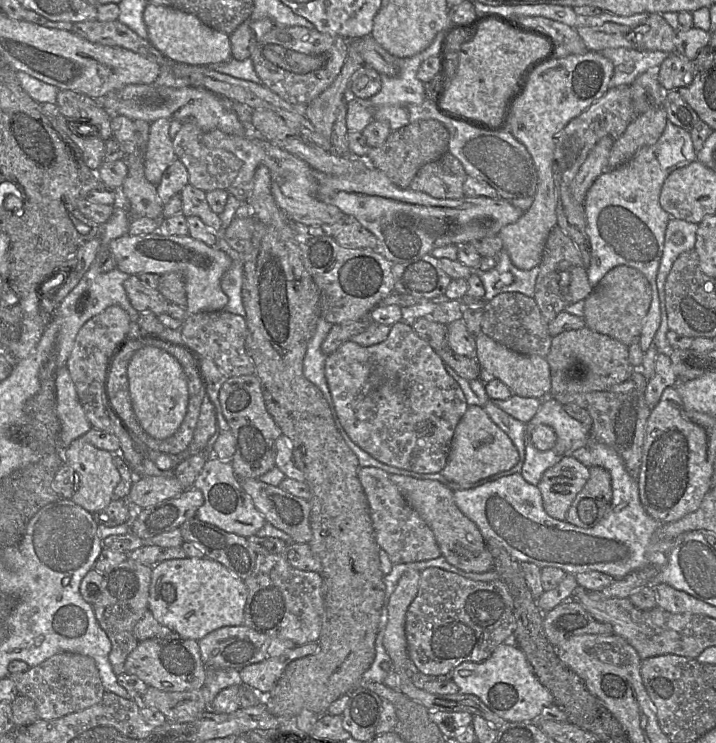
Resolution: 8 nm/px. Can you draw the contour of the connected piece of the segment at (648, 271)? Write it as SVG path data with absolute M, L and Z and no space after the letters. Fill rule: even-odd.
M667 121L657 142L642 148L627 163L602 173L587 191L584 201L591 252L587 276L591 286L595 288L611 269L619 265L638 270L650 283L652 300L639 341L643 353L652 345L661 324L656 278L671 216L660 205L660 192L669 174L696 161L696 155L690 133Z

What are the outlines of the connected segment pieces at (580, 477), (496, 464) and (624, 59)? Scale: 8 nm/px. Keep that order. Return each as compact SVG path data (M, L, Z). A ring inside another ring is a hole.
M566 456L548 468L537 485L548 515L565 521L569 507L589 476L589 468L573 456Z
M469 405L455 428L447 463L440 473L452 482L474 483L510 470L518 461L518 450L509 436L491 420L482 407Z
M623 47L607 48L601 53L614 66L610 87L631 85L639 75L655 71L669 55L664 51L640 51Z

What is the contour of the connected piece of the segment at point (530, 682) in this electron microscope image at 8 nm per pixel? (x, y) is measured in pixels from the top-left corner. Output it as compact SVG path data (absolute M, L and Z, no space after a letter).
M502 643L482 662L462 662L452 671L451 679L458 686L459 693L477 696L507 722L532 722L540 717L544 707L554 704L552 694L539 682L518 645Z

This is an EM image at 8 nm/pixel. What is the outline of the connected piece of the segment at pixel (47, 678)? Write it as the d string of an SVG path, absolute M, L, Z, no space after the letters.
M59 653L27 671L9 674L19 694L34 700L39 719L57 719L98 703L105 688L95 660L79 653Z

